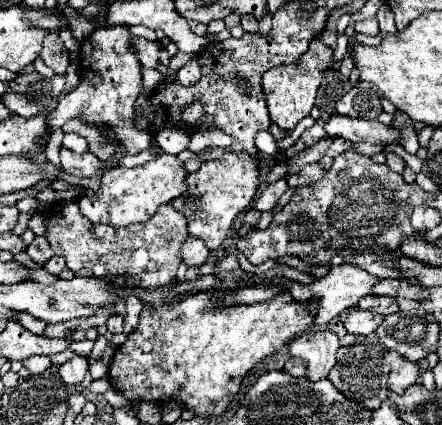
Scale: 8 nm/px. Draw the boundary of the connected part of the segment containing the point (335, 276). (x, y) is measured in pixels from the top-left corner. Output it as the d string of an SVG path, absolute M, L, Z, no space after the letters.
M341 264L341 266L331 266L331 272L325 276L325 278L319 278L317 282L313 284L299 284L295 282L291 286L291 294L295 300L299 302L309 302L313 296L317 296L317 304L319 304L319 310L317 310L317 324L327 324L331 322L333 318L337 318L345 308L349 306L355 306L363 296L369 296L373 294L373 286L379 282L377 276L365 272L363 268L359 266L353 266L353 264Z

